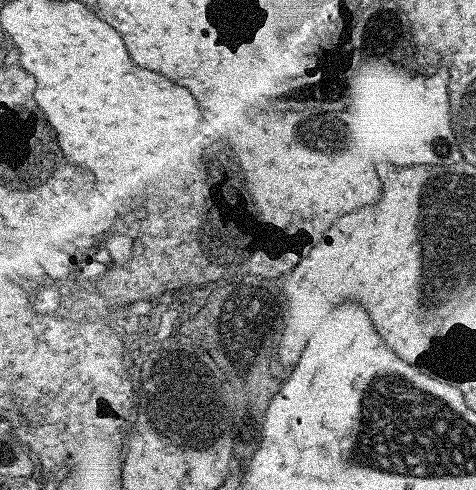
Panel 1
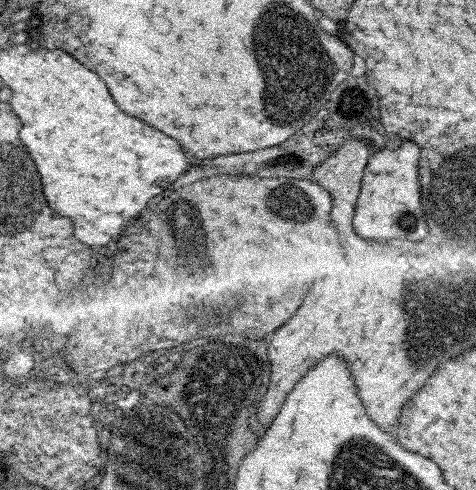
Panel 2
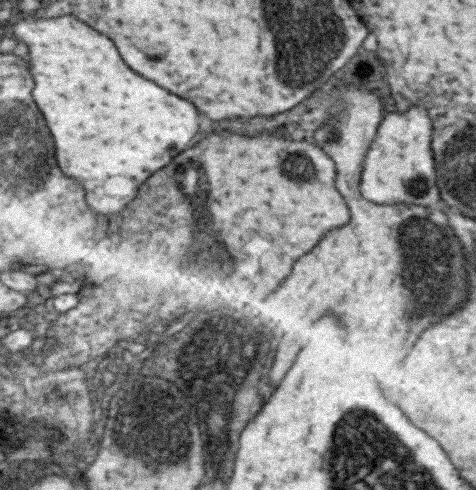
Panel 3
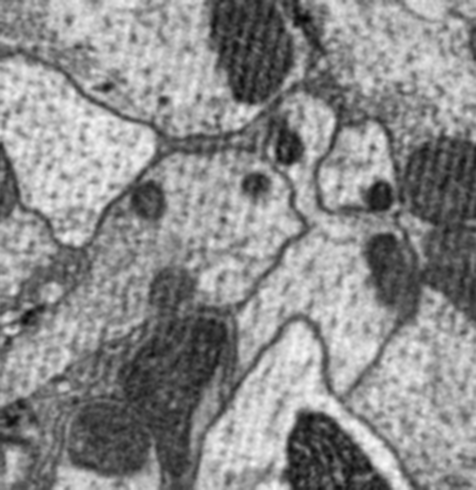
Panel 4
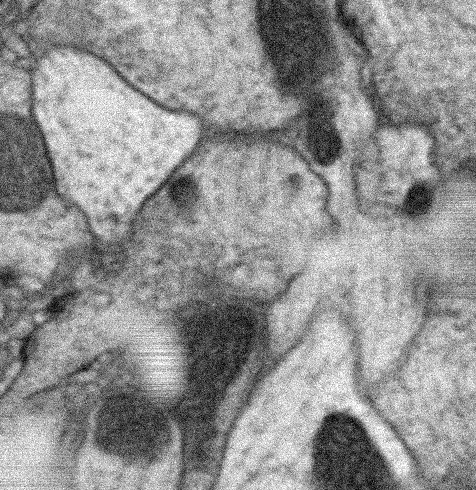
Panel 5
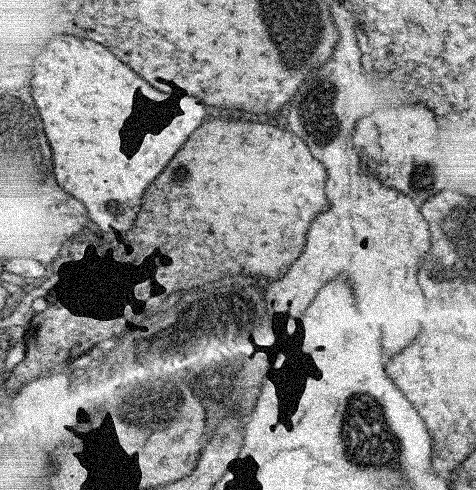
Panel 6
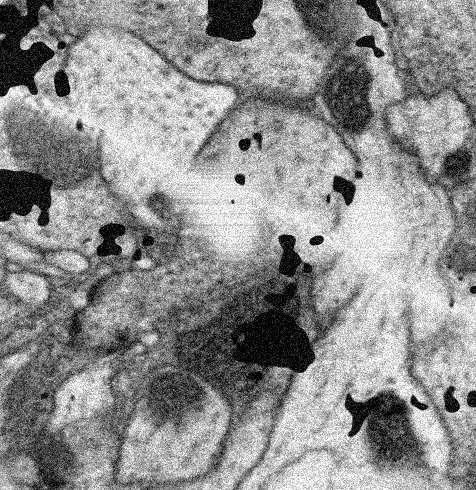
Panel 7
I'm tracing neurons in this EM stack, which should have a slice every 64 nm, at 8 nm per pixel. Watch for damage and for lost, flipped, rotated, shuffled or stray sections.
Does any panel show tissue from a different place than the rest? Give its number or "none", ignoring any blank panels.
none

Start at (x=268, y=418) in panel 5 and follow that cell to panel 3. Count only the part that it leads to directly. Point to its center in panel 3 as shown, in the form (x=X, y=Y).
(x=331, y=485)

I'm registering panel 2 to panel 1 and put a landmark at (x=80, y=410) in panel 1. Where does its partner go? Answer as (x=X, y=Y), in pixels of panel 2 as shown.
(x=52, y=468)

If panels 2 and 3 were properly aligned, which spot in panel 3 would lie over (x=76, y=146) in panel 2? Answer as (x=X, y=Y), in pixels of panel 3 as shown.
(x=88, y=109)

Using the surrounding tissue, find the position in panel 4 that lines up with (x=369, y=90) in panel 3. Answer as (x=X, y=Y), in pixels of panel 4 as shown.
(x=324, y=107)

